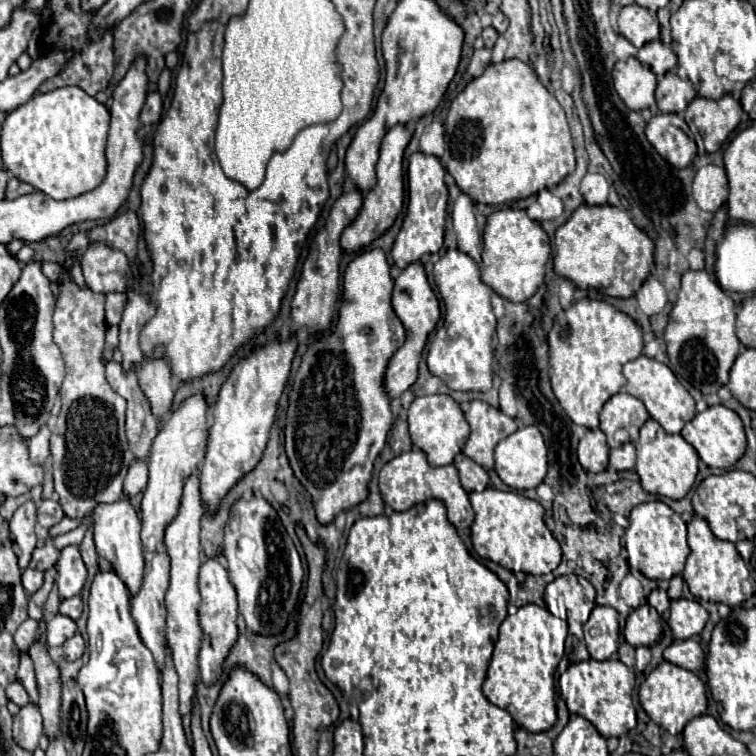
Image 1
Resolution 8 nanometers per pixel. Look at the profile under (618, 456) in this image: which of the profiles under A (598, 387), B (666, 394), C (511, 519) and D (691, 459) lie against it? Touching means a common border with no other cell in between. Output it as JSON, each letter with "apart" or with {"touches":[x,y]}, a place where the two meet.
{"A":"apart","B":"apart","C":"apart","D":{"touches":[635,455]}}

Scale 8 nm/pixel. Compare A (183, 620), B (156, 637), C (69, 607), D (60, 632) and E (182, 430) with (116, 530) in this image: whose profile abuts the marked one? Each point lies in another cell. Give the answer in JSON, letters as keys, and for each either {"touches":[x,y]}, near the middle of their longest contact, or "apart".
{"A":"apart","B":{"touches":[142,577]},"C":"apart","D":"apart","E":{"touches":[140,535]}}

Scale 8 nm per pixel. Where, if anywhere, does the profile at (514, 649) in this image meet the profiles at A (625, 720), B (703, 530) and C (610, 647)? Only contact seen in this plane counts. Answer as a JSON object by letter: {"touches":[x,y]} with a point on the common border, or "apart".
{"A":{"touches":[556,674]},"B":"apart","C":"apart"}

